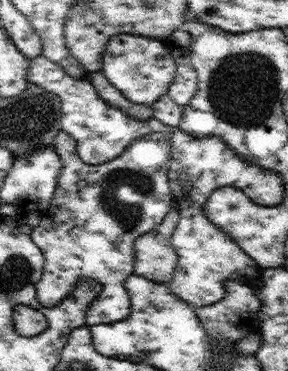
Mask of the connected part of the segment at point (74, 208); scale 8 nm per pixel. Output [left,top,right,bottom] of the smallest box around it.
[31,129,174,326]

